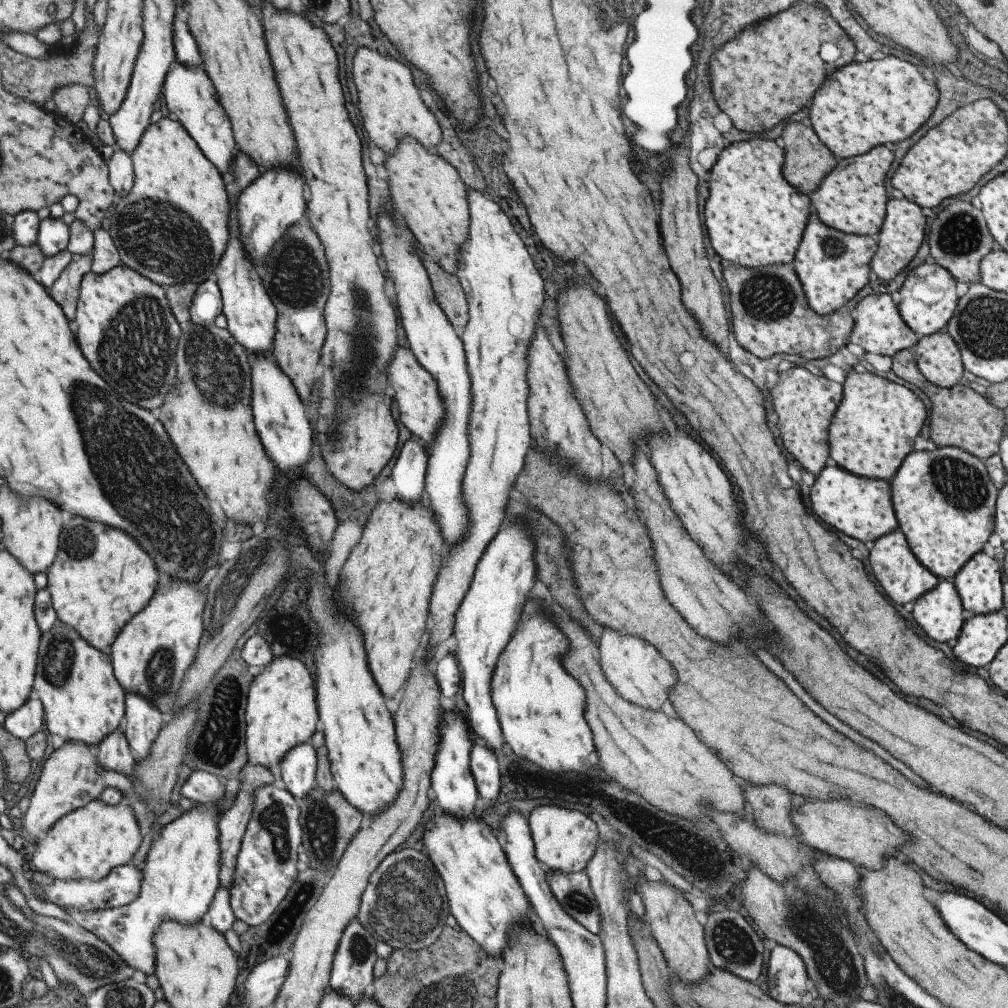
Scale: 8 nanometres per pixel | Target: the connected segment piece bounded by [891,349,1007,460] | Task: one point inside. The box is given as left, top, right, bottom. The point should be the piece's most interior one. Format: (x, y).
(961, 417)

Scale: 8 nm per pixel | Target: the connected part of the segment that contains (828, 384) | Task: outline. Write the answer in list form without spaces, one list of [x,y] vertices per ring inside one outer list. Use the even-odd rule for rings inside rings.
[[[794,367],[779,374],[777,385],[770,390],[774,410],[778,414],[778,428],[784,448],[815,476],[818,476],[828,458],[828,428],[842,400],[843,385],[825,376],[815,376],[804,367]]]

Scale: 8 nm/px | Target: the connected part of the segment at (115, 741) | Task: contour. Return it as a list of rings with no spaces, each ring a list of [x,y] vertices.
[[[118,726],[95,747],[98,764],[106,770],[122,772],[131,779],[134,777],[134,754],[130,750],[124,726]]]

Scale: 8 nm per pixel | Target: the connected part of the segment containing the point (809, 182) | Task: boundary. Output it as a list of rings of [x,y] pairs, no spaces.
[[[801,122],[787,124],[781,138],[784,140],[784,168],[782,168],[784,178],[798,192],[810,195],[818,190],[820,182],[838,166],[839,159],[828,150],[825,144],[822,144],[822,140],[818,138],[818,134],[814,132],[812,126],[806,126]]]

